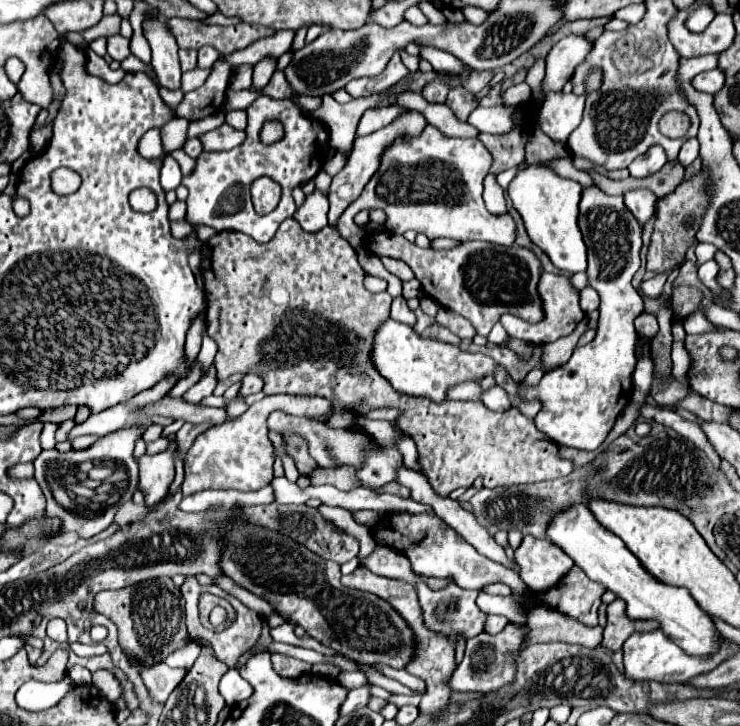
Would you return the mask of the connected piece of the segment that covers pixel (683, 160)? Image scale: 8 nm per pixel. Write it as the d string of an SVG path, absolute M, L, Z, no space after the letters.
M694 137L694 139L688 139L684 145L682 145L682 149L680 149L680 155L678 155L678 161L680 161L680 165L682 167L688 167L696 157L698 157L698 139Z

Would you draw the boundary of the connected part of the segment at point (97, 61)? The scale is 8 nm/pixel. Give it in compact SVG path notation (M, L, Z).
M86 49L86 69L90 71L90 75L96 75L104 81L120 81L124 77L124 69L112 71L110 67L106 67L106 61L90 49Z

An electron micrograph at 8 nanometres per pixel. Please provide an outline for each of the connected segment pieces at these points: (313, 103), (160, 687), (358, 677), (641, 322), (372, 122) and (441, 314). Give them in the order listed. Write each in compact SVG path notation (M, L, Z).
M298 95L294 97L292 102L301 109L313 111L321 105L322 98L320 96Z
M136 661L136 667L138 667L152 699L158 703L164 703L168 699L168 695L182 683L182 679L188 673L188 669L172 669L166 663L158 663L154 667L142 667Z
M342 671L340 675L338 675L338 681L344 685L344 687L348 687L348 689L354 689L354 687L358 687L358 685L364 685L364 683L368 683L368 679L366 679L366 675L364 673L360 673L360 671Z
M640 313L638 317L636 317L636 331L640 333L640 335L646 335L646 337L650 337L650 335L656 335L658 333L658 321L656 321L656 315L650 315L650 313Z
M394 105L394 107L388 107L388 109L378 109L378 111L368 109L358 123L356 135L362 137L362 135L368 135L370 131L382 129L388 123L392 123L394 119L398 119L398 115L404 115L406 111L408 111L408 107L402 107L402 105Z
M440 309L438 311L438 315L436 315L436 321L442 325L442 327L446 327L448 331L452 331L454 335L458 335L460 339L474 339L474 335L476 335L476 329L474 329L474 325L466 319L466 317L462 317L460 313L456 313L456 311L452 311L452 309Z

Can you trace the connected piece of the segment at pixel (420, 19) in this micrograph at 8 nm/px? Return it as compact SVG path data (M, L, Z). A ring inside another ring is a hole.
M412 5L410 9L406 9L404 19L406 19L408 23L414 23L414 25L424 25L424 23L428 23L428 19L424 17L424 13L422 13L416 5Z

